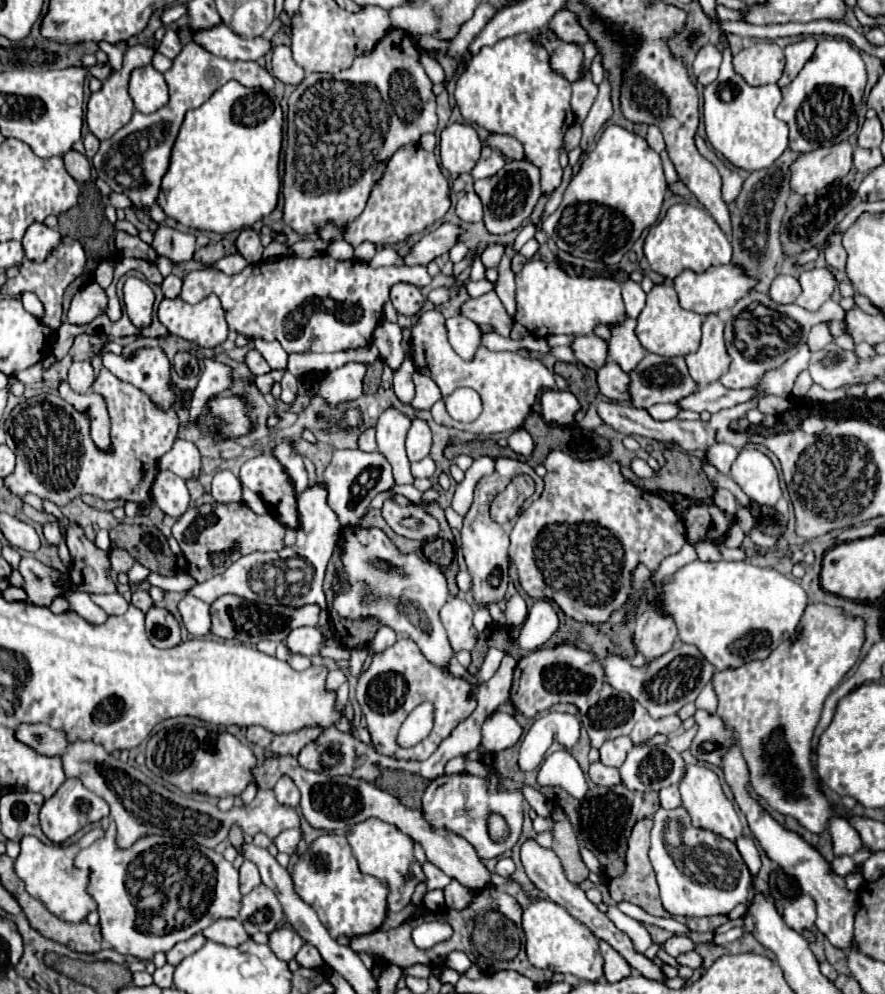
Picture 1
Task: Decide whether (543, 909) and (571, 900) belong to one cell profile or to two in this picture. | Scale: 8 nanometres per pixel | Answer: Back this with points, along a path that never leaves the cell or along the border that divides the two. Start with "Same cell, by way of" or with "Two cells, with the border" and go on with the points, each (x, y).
Two cells, with the border (542, 897), (549, 898), (552, 902), (565, 908), (576, 920), (587, 926), (599, 939)

